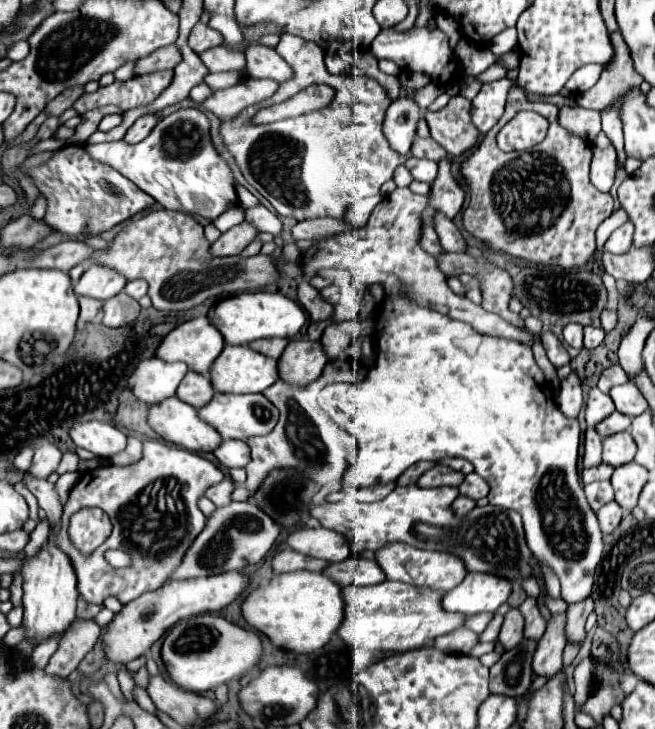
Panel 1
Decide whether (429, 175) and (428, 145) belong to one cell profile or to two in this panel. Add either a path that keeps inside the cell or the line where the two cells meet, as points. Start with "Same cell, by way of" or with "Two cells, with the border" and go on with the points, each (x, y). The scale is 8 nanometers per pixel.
Two cells, with the border (410, 155), (413, 155), (415, 158), (426, 158), (429, 160), (434, 160), (438, 163)

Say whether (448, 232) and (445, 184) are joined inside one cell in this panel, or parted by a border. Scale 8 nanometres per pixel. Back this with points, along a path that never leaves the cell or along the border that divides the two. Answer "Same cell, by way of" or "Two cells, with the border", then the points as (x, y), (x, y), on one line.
Two cells, with the border (430, 210), (440, 210), (443, 214), (445, 214), (447, 218), (453, 219)

